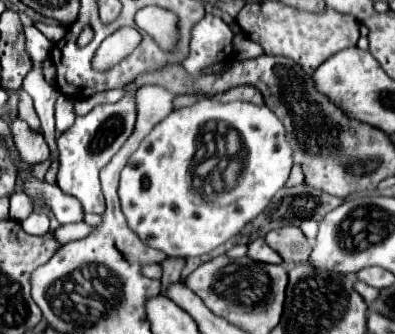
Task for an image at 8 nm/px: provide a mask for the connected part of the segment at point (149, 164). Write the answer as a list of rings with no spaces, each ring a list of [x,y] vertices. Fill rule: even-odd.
[[[201,99],[189,107],[181,107],[171,111],[161,123],[153,127],[153,131],[141,141],[137,151],[129,157],[129,163],[121,171],[119,183],[119,199],[121,209],[127,217],[129,229],[149,247],[163,251],[167,257],[199,257],[207,255],[213,249],[219,249],[229,239],[241,233],[241,229],[251,223],[257,215],[265,211],[273,195],[285,187],[289,173],[293,167],[293,149],[285,137],[285,125],[277,119],[277,115],[267,105],[253,105],[247,101],[229,101],[221,103],[219,99]],[[209,121],[225,121],[239,133],[239,139],[247,151],[247,167],[241,171],[237,183],[229,191],[219,191],[211,195],[203,195],[193,187],[193,157],[197,153],[197,135]]]

